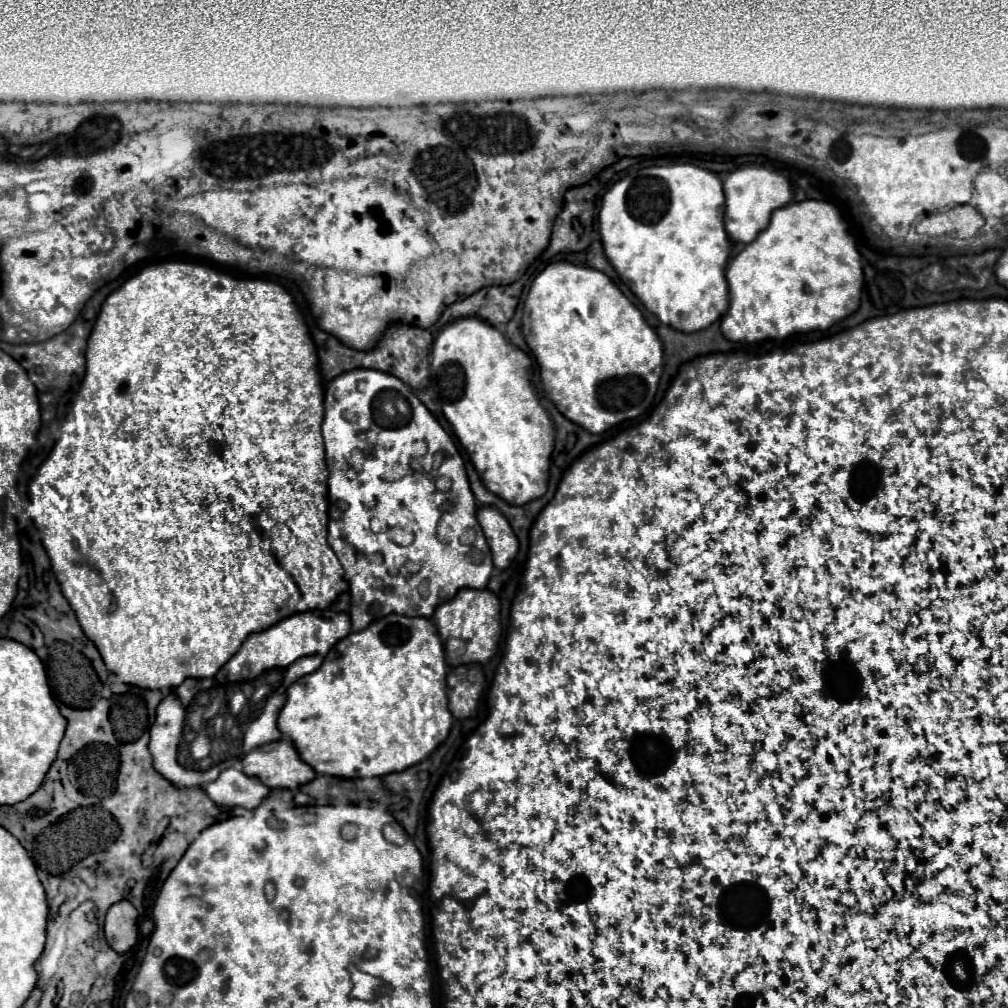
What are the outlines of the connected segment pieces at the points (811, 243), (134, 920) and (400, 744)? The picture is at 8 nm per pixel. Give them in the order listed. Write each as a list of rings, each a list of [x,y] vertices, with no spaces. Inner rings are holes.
[[[824,200],[782,206],[772,222],[726,268],[730,308],[720,330],[732,342],[782,340],[790,334],[826,330],[858,310],[863,259],[840,210]]]
[[[126,900],[116,902],[106,914],[104,934],[114,952],[126,954],[138,940],[138,910]]]
[[[388,614],[360,632],[350,632],[330,648],[322,666],[294,682],[286,690],[286,702],[278,714],[278,730],[288,738],[300,760],[318,774],[338,778],[368,778],[402,772],[422,762],[446,738],[452,726],[446,696],[448,664],[444,644],[430,618]]]

